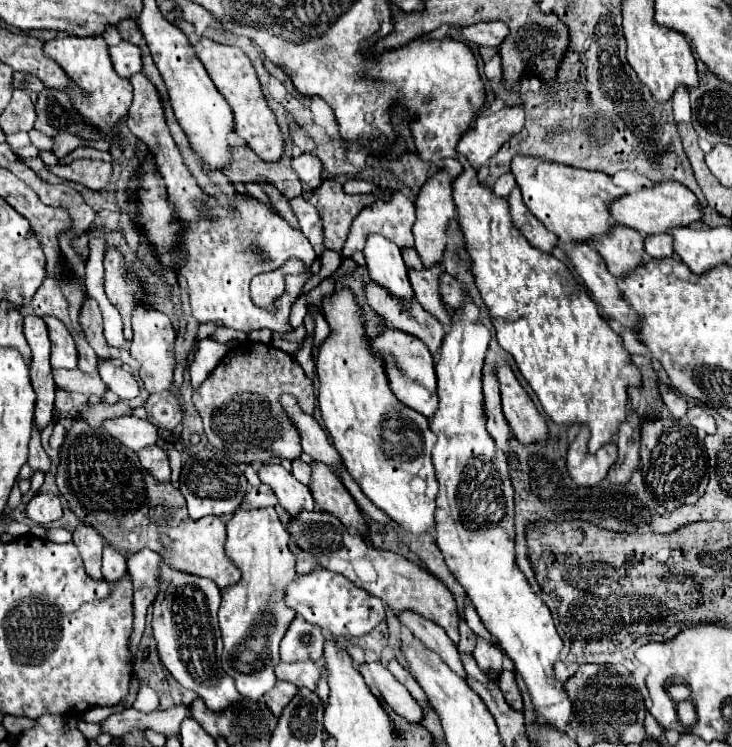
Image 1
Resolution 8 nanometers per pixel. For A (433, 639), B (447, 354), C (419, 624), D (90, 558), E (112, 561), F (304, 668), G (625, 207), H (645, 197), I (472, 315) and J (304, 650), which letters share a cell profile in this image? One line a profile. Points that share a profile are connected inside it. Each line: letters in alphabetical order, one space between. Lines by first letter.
A C
B I
D
E
F
G H
J

